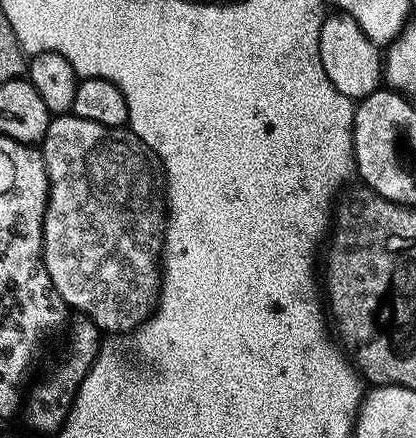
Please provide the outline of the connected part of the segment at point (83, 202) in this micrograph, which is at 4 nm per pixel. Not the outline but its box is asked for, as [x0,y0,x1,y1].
[39,113,167,333]

